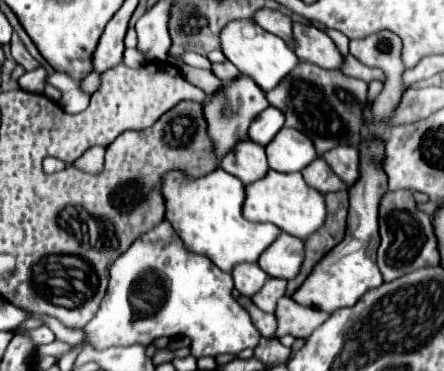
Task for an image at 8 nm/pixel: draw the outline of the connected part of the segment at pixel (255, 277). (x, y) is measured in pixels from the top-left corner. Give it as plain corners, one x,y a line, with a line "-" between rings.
238,265
232,271
234,277
234,287
244,295
244,297
254,297
264,283
270,279
268,273
260,269
260,265

